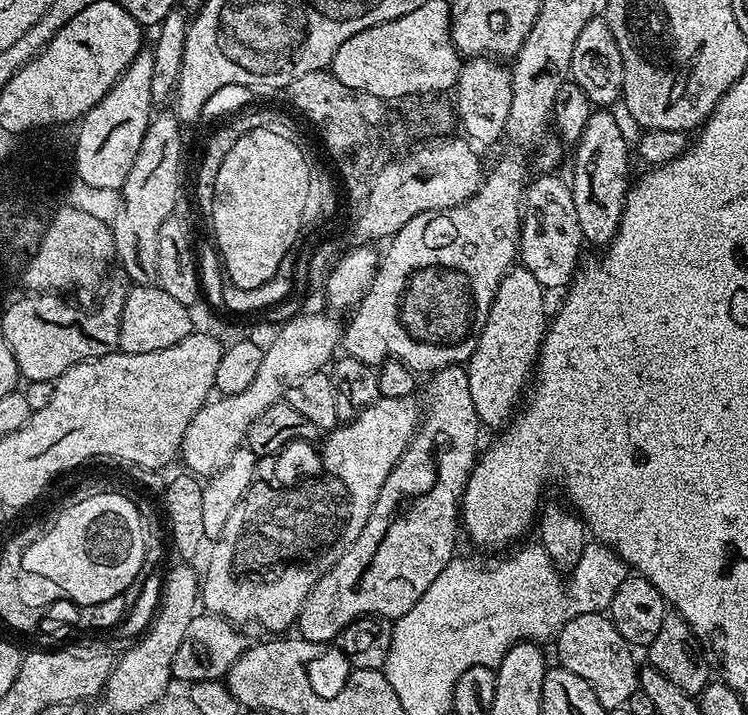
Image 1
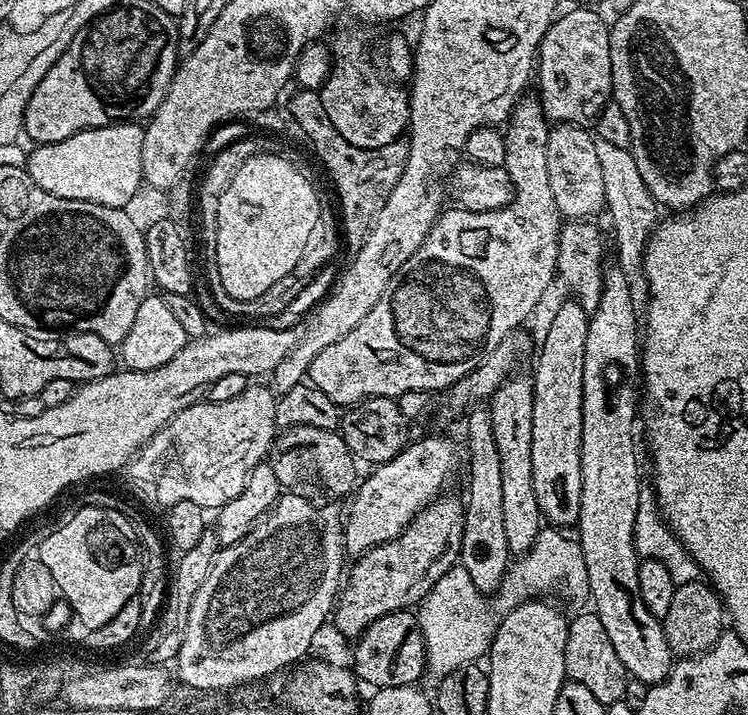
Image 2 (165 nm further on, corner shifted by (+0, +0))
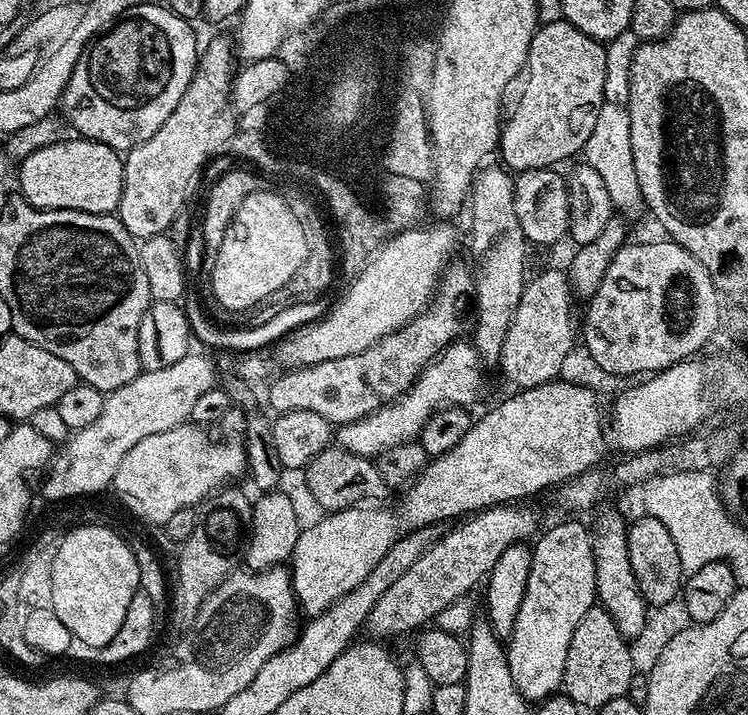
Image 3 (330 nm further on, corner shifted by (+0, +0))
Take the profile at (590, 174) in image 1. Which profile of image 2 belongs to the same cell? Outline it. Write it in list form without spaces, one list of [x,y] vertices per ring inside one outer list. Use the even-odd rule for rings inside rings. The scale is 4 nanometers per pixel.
[[[619,266],[605,267],[600,295],[595,297],[588,317],[586,355],[582,358],[582,506],[578,543],[586,562],[591,607],[606,629],[614,651],[618,653],[618,662],[622,662],[629,677],[651,686],[668,678],[674,657],[666,642],[661,617],[650,614],[640,597],[636,573],[638,557],[632,541],[642,491],[640,464],[636,461],[636,440],[632,437],[632,431],[638,428],[638,385],[642,380],[642,328],[638,316],[636,320],[636,304],[626,282],[626,274]]]

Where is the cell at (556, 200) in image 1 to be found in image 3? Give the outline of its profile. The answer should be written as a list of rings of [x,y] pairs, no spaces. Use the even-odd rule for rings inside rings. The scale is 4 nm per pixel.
[[[667,238],[648,240],[645,244],[632,243],[626,242],[618,250],[618,254],[614,254],[610,266],[606,266],[606,278],[602,278],[602,286],[598,286],[596,293],[587,301],[588,309],[585,310],[584,316],[582,312],[582,348],[584,344],[585,350],[592,355],[593,362],[602,371],[609,372],[612,376],[636,376],[632,378],[640,378],[645,374],[655,374],[680,360],[690,358],[692,348],[699,347],[699,344],[703,343],[708,335],[711,335],[712,328],[715,328],[716,298],[715,292],[712,292],[712,285],[708,281],[710,270],[706,270],[706,266],[702,266],[702,262],[698,262],[698,258],[694,258],[694,254],[690,254],[690,250],[678,246],[673,240]]]

